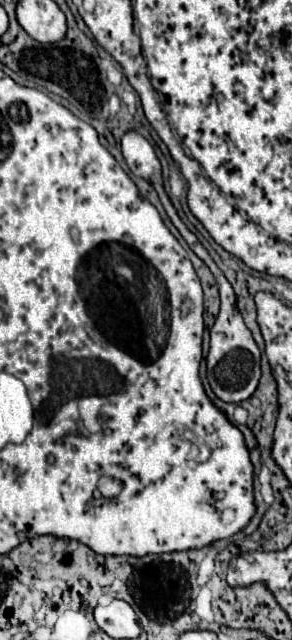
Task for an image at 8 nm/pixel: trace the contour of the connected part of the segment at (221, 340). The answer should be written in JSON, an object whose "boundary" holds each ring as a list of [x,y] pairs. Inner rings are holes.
{"boundary":[[[200,242],[192,247],[193,252],[209,267],[219,284],[220,310],[213,328],[211,328],[211,350],[207,356],[207,378],[209,378],[209,386],[211,390],[225,402],[243,402],[247,400],[261,378],[261,352],[251,336],[251,330],[245,326],[237,304],[235,304],[235,294],[231,284],[227,282],[227,278],[220,268],[215,264],[208,251]]]}

